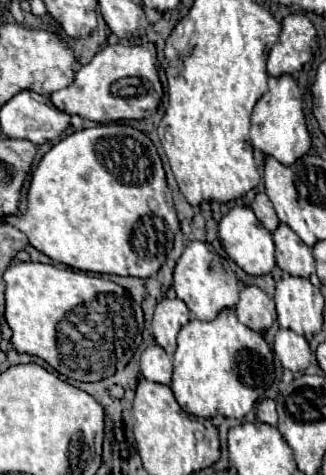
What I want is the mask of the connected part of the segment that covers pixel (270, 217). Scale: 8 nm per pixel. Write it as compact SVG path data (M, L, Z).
M257 193L257 197L253 199L251 203L251 209L255 211L257 219L263 223L263 227L267 231L275 231L277 225L279 225L279 219L277 219L277 213L273 209L273 205L269 203L269 197L265 193Z

